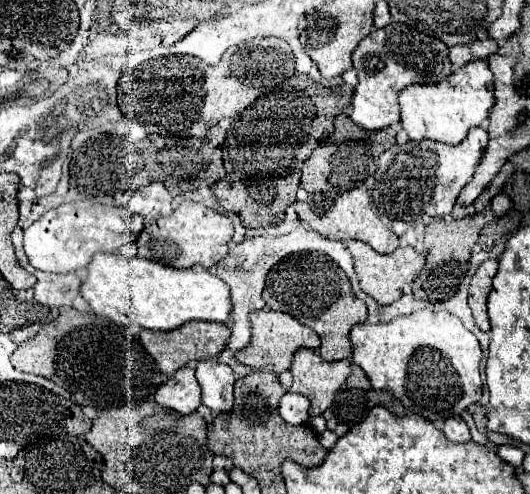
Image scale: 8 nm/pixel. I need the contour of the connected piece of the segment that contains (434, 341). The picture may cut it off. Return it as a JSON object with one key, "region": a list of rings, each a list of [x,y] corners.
{"region":[[[419,310],[407,316],[399,316],[387,324],[355,324],[349,332],[349,340],[353,346],[351,360],[359,364],[371,384],[377,390],[391,392],[401,404],[415,414],[421,414],[427,420],[447,420],[459,412],[463,412],[467,406],[477,404],[481,398],[481,376],[479,376],[479,364],[481,364],[481,346],[473,332],[469,332],[461,320],[449,312],[431,312],[431,310]]]}

